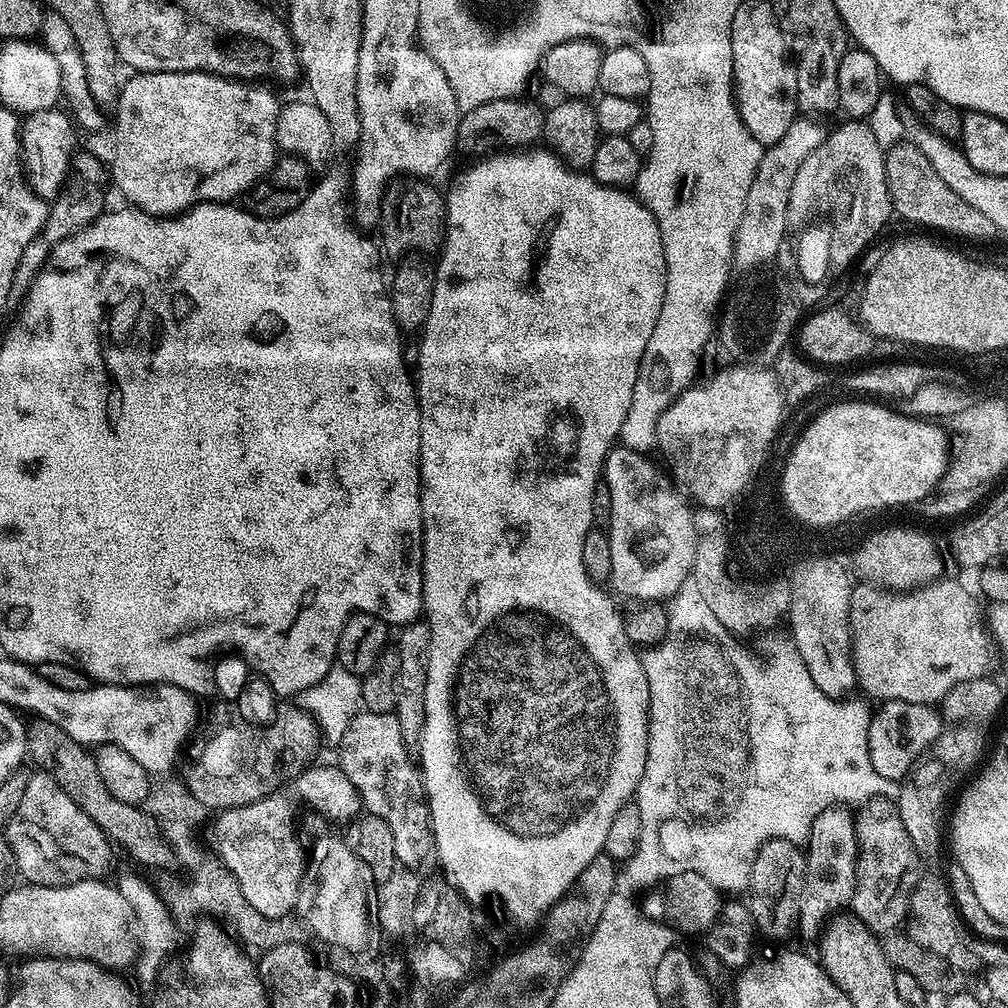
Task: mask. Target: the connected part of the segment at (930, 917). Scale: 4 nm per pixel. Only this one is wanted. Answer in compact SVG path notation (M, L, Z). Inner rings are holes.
M925 875L917 883L908 896L908 916L906 919L906 931L914 942L920 946L926 946L934 954L938 954L941 961L946 962L952 968L961 968L964 972L976 972L980 967L985 967L987 962L1000 962L1005 959L1004 944L1000 942L985 943L970 931L967 924L960 919L960 913L956 910L956 903L952 900L952 891L948 889L947 879Z

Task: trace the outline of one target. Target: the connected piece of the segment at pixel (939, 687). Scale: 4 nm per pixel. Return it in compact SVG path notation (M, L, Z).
M941 578L911 590L885 590L875 583L867 583L857 583L853 587L848 607L852 669L856 671L859 691L864 691L861 693L865 697L876 699L876 702L901 700L935 705L954 686L976 680L989 671L989 639L981 621L980 624L976 621L976 606L971 594L958 581Z

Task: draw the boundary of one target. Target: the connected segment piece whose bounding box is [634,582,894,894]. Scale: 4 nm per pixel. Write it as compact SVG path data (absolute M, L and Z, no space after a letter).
M685 582L667 601L666 615L668 617L668 629L666 630L663 639L659 643L651 645L641 655L640 661L644 667L646 674L646 682L648 683L648 753L646 754L646 770L642 774L642 778L636 787L636 795L634 797L634 806L640 811L640 845L644 848L660 848L662 852L662 864L666 862L666 866L670 866L670 860L680 861L685 859L684 864L674 864L678 866L678 871L703 871L704 866L704 852L710 852L710 870L708 869L709 879L714 881L717 888L726 894L740 894L740 891L747 889L752 883L752 867L754 866L754 858L758 854L758 850L767 840L790 840L793 842L804 842L813 835L814 825L819 816L823 815L828 808L835 808L837 806L859 806L865 800L869 800L872 796L887 796L893 791L893 781L882 778L874 770L874 762L870 762L870 750L868 749L868 727L872 721L873 709L868 708L869 701L864 698L860 700L848 700L852 698L837 698L835 696L828 696L822 690L818 690L818 686L814 686L814 678L810 678L810 670L806 670L806 666L802 662L802 658L796 653L795 647L787 646L788 648L780 648L773 656L768 656L765 660L759 660L752 652L747 652L742 645L739 644L737 637L718 620L718 617L704 607L702 602L702 590L698 590L696 585L691 582Z

